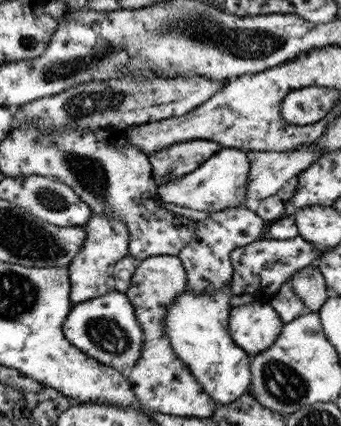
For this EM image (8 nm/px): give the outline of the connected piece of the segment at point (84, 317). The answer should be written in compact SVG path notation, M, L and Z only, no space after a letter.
M115 289L101 296L75 303L65 317L64 324L61 324L61 331L64 331L69 344L81 350L89 358L122 374L133 368L133 364L141 356L143 329L137 323L133 305L125 297L125 293Z

